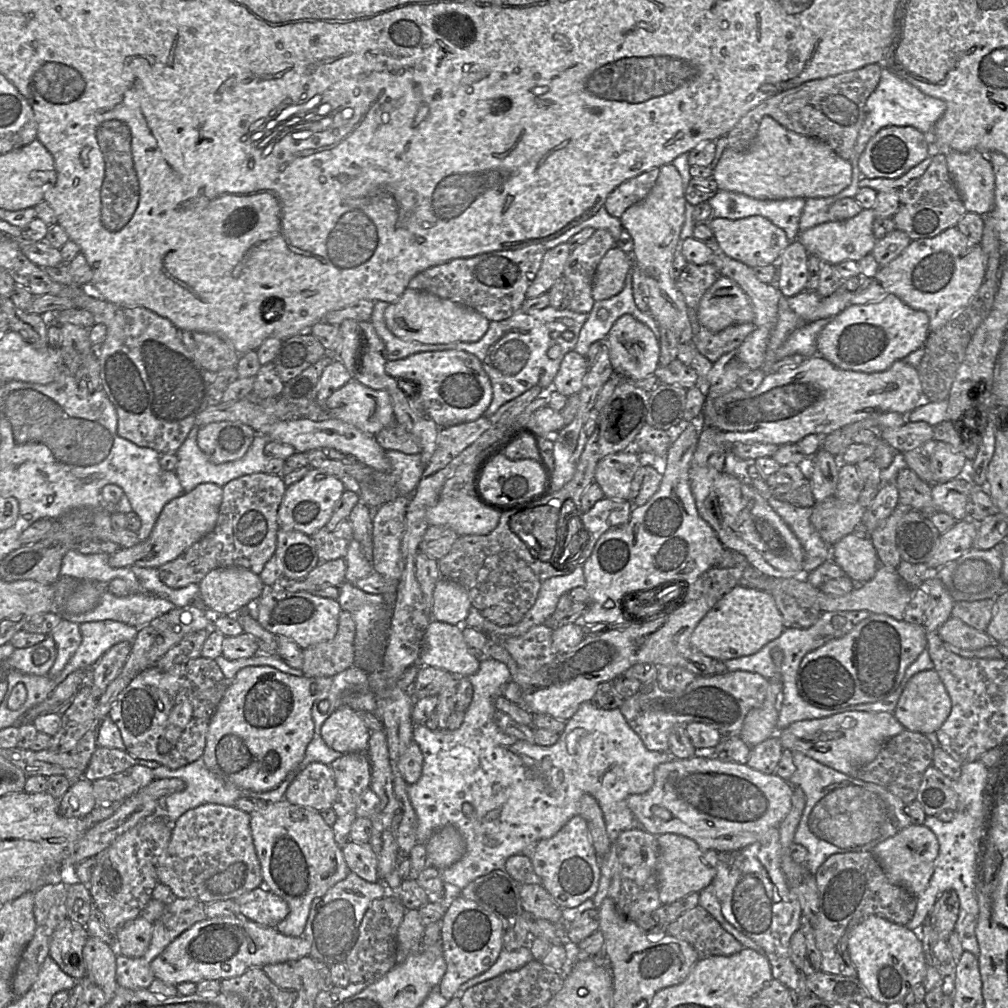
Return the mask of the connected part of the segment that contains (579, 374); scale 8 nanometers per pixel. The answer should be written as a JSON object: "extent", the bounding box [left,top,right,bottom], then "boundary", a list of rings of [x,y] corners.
{"extent":[552,350,588,397],"boundary":[[[575,350],[569,351],[561,361],[552,388],[567,397],[579,393],[588,371],[586,357],[578,354]]]}

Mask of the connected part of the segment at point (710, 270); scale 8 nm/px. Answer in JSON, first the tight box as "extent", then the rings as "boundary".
{"extent":[676,262,721,310],"boundary":[[[687,262],[676,279],[676,286],[682,293],[686,305],[697,310],[704,293],[721,277],[718,269],[711,263],[696,265]]]}

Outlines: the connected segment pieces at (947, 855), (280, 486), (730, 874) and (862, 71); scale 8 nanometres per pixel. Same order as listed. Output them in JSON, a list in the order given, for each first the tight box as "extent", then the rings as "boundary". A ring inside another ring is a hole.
[{"extent":[905,760,990,956],"boundary":[[[979,760],[962,764],[961,775],[954,781],[954,789],[958,795],[958,806],[954,818],[942,822],[936,816],[926,816],[923,823],[934,832],[939,843],[939,854],[935,860],[935,869],[926,889],[917,896],[917,906],[912,919],[905,925],[910,930],[919,930],[933,908],[937,898],[946,890],[955,890],[960,909],[955,931],[958,933],[964,951],[975,956],[979,955],[979,945],[976,937],[979,906],[976,896],[976,875],[978,873],[978,858],[982,851],[982,829],[990,810],[990,795],[987,793],[989,769]]]},{"extent":[157,473,287,588],"boundary":[[[265,473],[244,475],[223,487],[223,499],[214,529],[175,560],[157,570],[160,580],[170,588],[199,584],[213,569],[243,567],[260,575],[275,554],[279,530],[278,509],[287,486],[282,477]]]},{"extent":[712,827,809,997],"boundary":[[[779,827],[769,830],[762,839],[744,848],[718,853],[712,885],[724,918],[761,947],[769,960],[773,979],[800,997],[809,995],[806,976],[790,958],[790,940],[800,928],[803,914],[799,899],[788,887],[781,869]]]},{"extent":[727,63,882,160],"boundary":[[[872,63],[834,76],[810,80],[772,96],[747,112],[728,132],[727,147],[745,152],[756,137],[762,118],[770,116],[790,131],[825,142],[839,157],[850,160],[865,120],[866,101],[880,82],[881,70],[882,63]]]}]

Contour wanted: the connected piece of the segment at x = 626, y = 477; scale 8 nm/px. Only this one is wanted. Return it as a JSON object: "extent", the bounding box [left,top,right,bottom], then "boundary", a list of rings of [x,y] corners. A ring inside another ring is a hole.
{"extent":[594,449,640,500],"boundary":[[[634,449],[609,454],[598,462],[594,481],[600,486],[604,497],[628,500],[632,480],[640,467],[638,452]]]}

